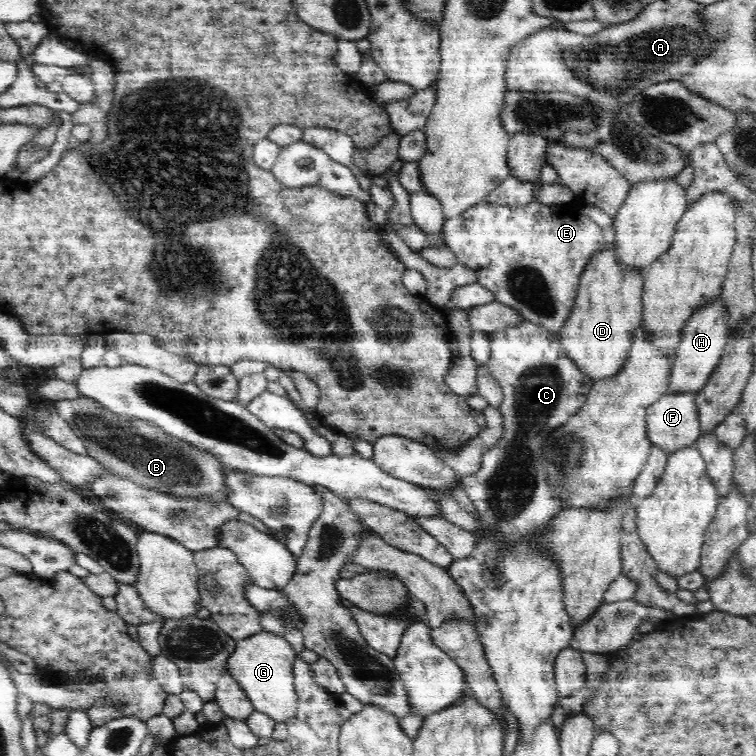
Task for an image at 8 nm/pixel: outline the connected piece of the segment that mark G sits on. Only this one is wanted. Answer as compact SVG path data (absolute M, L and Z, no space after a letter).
M262 629L262 632L237 642L236 650L226 660L225 668L244 689L256 712L266 714L276 722L286 722L296 715L299 704L292 672L297 655L283 636Z

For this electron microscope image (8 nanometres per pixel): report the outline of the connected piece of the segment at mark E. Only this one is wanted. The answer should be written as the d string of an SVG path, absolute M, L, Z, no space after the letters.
M534 201L528 203L526 206L510 207L502 204L494 203L478 203L462 213L457 214L455 217L447 218L443 224L443 236L445 238L445 246L448 247L458 257L458 262L471 268L477 276L477 283L481 284L491 290L494 293L495 300L502 304L512 307L518 311L522 318L530 322L538 324L540 327L544 327L552 334L558 334L559 330L564 326L564 323L568 320L572 309L574 308L575 298L579 287L579 280L583 273L584 267L587 264L587 260L597 251L601 251L606 244L606 236L604 236L604 230L592 221L587 215L583 215L582 212L574 212L564 205L547 205L540 201Z

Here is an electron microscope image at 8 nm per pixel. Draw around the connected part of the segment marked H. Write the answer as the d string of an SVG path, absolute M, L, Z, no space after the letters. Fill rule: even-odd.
M722 295L699 306L681 330L680 344L675 348L668 394L696 394L706 384L723 357L728 338L728 313Z

